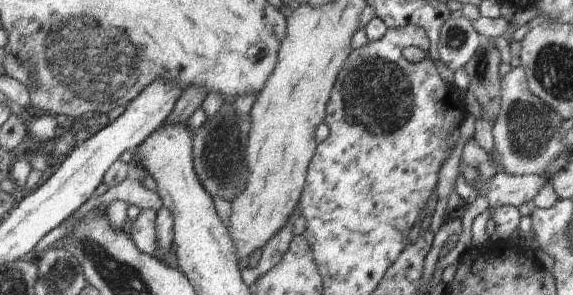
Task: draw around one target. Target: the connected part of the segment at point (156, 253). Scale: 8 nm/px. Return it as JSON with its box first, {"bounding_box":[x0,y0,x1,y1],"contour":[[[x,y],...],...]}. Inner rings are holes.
{"bounding_box":[130,210,166,263],"contour":[[[140,210],[131,226],[130,238],[142,253],[166,263],[165,255],[161,254],[159,250],[157,235],[155,234],[156,216],[157,211]]]}

